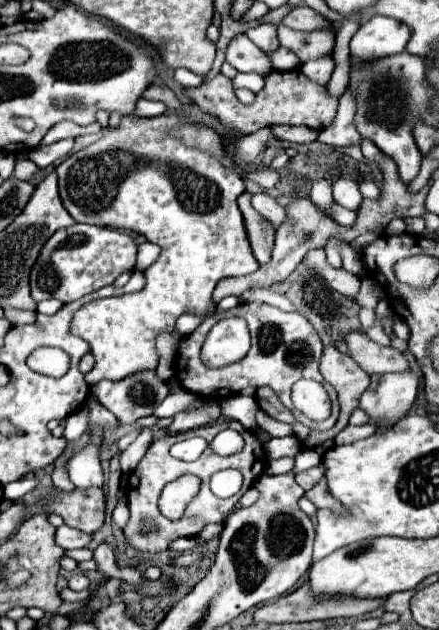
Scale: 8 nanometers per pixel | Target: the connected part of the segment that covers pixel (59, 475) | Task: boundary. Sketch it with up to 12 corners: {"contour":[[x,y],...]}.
{"contour":[[69,454],[55,460],[51,474],[53,486],[73,490],[73,482],[65,470]]}

